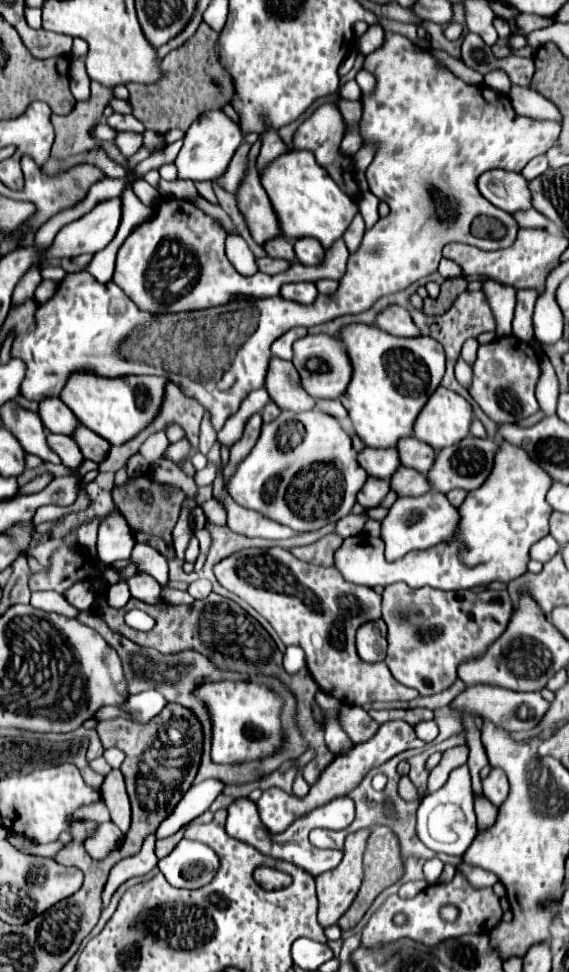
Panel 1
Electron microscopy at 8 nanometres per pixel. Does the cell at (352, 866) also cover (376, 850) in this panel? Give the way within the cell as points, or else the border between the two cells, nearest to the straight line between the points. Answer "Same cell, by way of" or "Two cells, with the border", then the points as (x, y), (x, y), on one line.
Two cells, with the border (337, 924), (337, 921), (349, 909), (353, 901), (356, 900), (357, 891), (359, 891), (362, 881), (363, 855), (369, 835), (372, 833), (372, 828)

